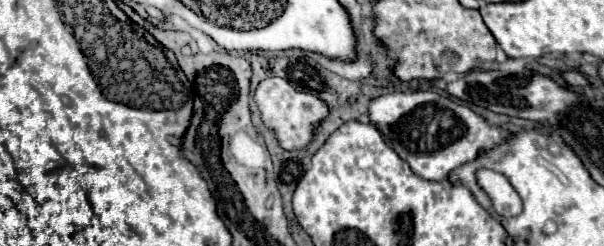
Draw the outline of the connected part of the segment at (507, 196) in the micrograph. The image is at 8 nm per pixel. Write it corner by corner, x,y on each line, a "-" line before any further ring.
482,170
478,172
478,182
492,198
492,204
500,216
516,216
520,212
520,196
502,174

